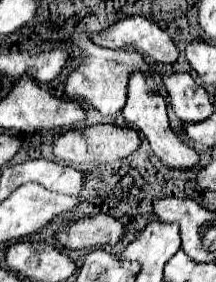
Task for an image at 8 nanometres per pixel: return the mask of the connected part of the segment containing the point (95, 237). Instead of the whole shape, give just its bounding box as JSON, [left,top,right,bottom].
[54,213,124,249]

